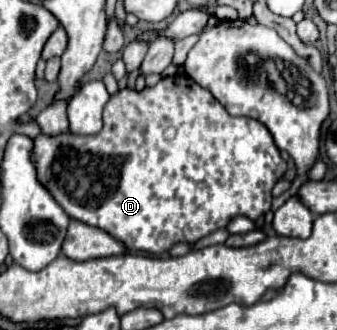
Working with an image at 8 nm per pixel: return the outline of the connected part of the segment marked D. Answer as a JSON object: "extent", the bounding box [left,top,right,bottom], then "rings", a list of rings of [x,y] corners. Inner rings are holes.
{"extent":[34,74,286,254],"rings":[[[186,74],[178,76],[168,76],[162,78],[154,88],[144,88],[142,92],[124,88],[116,94],[112,94],[110,102],[104,108],[104,128],[94,134],[94,136],[80,136],[80,134],[60,134],[60,136],[46,136],[40,134],[34,138],[34,162],[38,170],[38,180],[50,190],[50,194],[56,198],[56,202],[64,208],[64,212],[70,218],[76,218],[80,222],[86,222],[90,226],[96,226],[104,232],[108,232],[112,238],[122,242],[126,250],[130,252],[148,252],[148,254],[162,254],[168,252],[172,244],[176,242],[196,242],[204,238],[206,234],[224,228],[232,218],[236,216],[248,216],[250,220],[258,220],[262,214],[270,210],[272,204],[272,186],[284,176],[286,172],[286,162],[280,158],[280,150],[276,148],[268,128],[254,120],[254,118],[244,118],[244,116],[230,116],[222,104],[202,86],[198,86],[192,78]]]}

